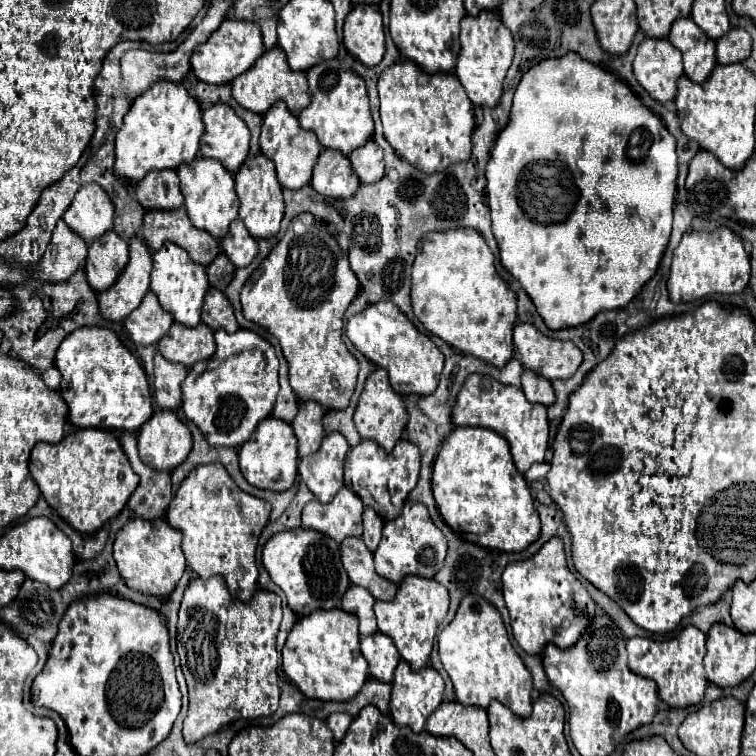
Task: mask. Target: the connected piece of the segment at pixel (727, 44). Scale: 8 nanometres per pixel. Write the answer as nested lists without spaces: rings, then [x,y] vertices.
[[[731,28],[723,38],[717,40],[717,62],[733,64],[743,62],[751,54],[751,36],[743,28]]]

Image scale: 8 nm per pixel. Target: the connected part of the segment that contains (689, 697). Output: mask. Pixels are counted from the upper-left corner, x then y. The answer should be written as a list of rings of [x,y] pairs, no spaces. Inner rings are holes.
[[[687,626],[677,634],[677,638],[663,642],[635,636],[627,640],[627,652],[629,668],[639,676],[655,680],[661,700],[667,702],[671,708],[685,708],[701,702],[707,688],[707,678],[703,672],[705,634],[701,630],[697,630],[695,626]]]

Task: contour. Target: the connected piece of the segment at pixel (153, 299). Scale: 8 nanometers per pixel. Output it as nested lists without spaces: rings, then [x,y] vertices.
[[[149,290],[143,298],[143,302],[123,320],[123,326],[137,346],[149,346],[157,344],[161,336],[169,332],[169,326],[173,324],[173,318],[161,308],[157,302],[157,296]]]

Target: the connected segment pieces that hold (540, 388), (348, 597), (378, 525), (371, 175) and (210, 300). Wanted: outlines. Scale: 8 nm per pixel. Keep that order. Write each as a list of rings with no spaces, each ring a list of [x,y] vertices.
[[[525,370],[521,376],[521,390],[525,392],[529,402],[537,402],[543,406],[551,406],[555,402],[555,392],[553,386],[547,378],[539,376],[537,372]]]
[[[349,586],[349,590],[345,592],[345,596],[341,600],[343,610],[359,618],[359,634],[361,636],[369,636],[369,634],[377,632],[373,604],[375,604],[375,598],[361,586]]]
[[[367,508],[365,514],[363,514],[363,542],[365,546],[375,552],[377,546],[379,546],[379,540],[381,540],[381,530],[383,530],[383,520],[381,516],[373,510],[373,508]]]
[[[369,140],[365,146],[355,148],[349,156],[351,168],[359,176],[361,184],[375,184],[383,178],[385,174],[385,160],[383,160],[383,150]]]
[[[209,290],[205,296],[205,304],[203,304],[203,312],[201,312],[201,322],[207,324],[211,330],[227,330],[227,332],[235,332],[239,328],[231,302],[227,300],[227,296],[221,290]]]

